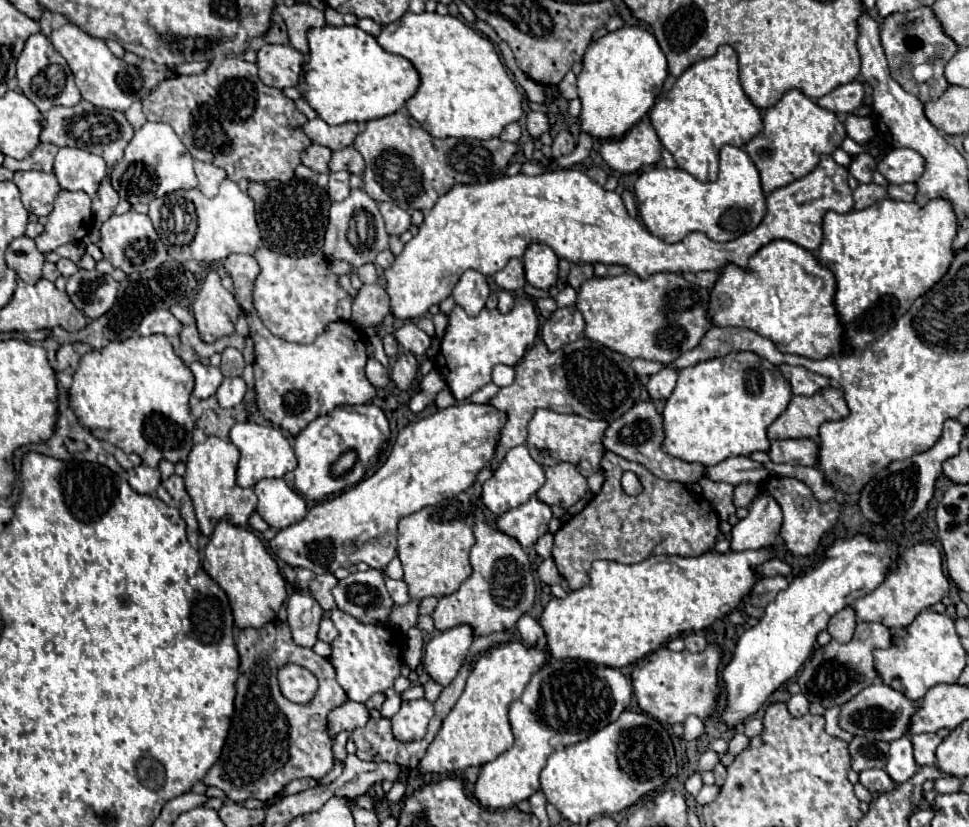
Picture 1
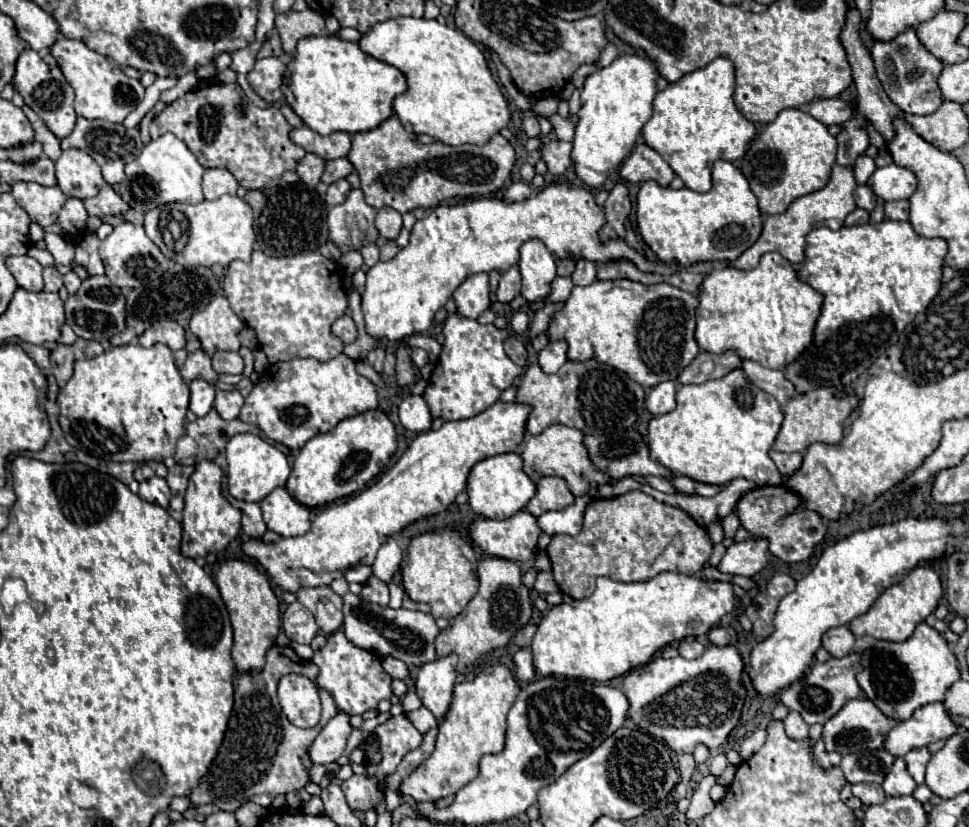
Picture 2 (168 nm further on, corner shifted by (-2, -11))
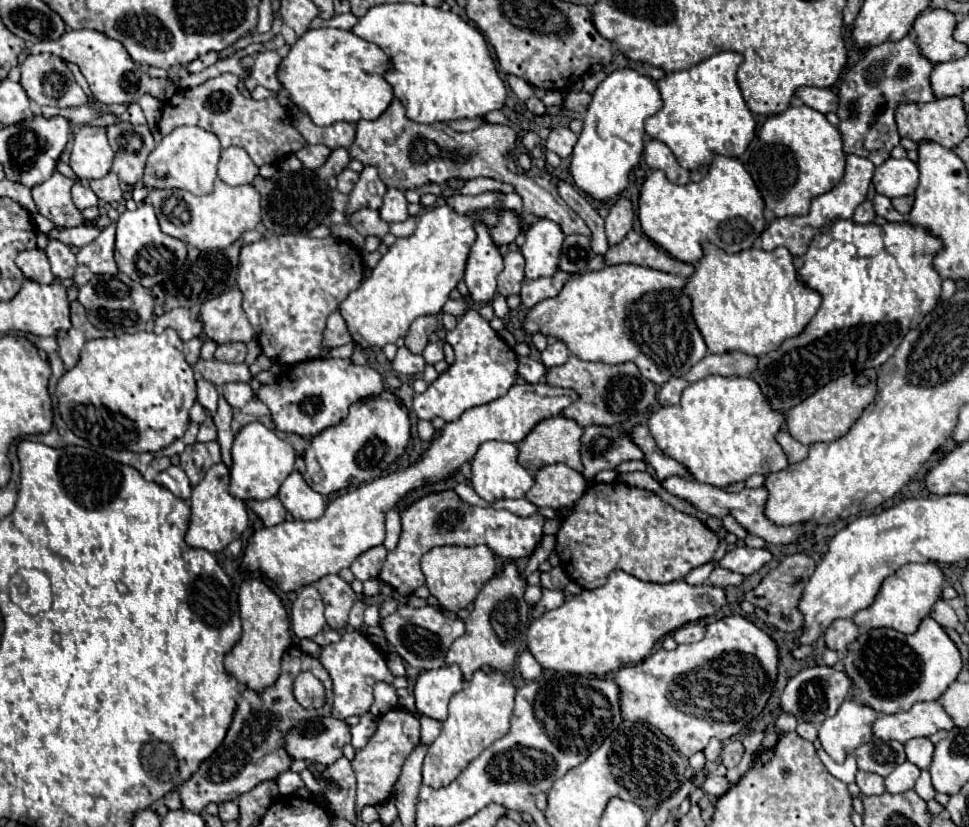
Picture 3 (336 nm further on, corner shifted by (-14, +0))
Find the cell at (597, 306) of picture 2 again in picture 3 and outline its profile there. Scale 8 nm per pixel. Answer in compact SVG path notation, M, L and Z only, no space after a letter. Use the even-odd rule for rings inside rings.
M636 264L604 266L602 270L586 272L580 278L568 280L568 284L564 284L562 292L556 298L548 298L536 304L528 312L524 328L530 334L542 332L544 336L554 336L556 340L566 342L570 352L580 360L600 360L606 364L622 364L630 360L638 366L644 378L662 386L672 376L684 376L708 352L704 338L692 316L692 300L684 292L684 288L686 280L676 274Z

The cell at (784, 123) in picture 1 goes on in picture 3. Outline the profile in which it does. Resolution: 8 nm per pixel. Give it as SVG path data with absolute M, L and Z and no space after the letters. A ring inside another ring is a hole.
M790 106L782 114L770 116L764 126L758 132L758 138L752 142L748 150L750 158L746 158L746 168L750 176L756 180L756 186L760 188L766 208L772 210L776 216L800 216L806 214L810 208L810 202L814 196L820 196L828 192L832 186L836 186L844 176L844 146L842 136L836 126L832 126L826 116L810 106Z

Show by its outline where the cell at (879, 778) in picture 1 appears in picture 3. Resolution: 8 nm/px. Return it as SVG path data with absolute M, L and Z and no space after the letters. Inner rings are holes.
M858 770L856 774L856 784L860 786L864 796L872 796L872 794L884 794L886 786L884 786L884 778L878 774L868 774Z

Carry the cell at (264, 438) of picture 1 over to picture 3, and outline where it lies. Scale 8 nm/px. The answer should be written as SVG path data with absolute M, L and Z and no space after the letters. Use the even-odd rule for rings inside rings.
M260 422L246 424L234 438L232 446L232 470L230 470L230 492L234 496L240 496L242 500L246 498L256 498L256 500L266 500L276 496L280 484L286 480L288 474L294 472L294 460L296 452L294 448L280 440L270 428L266 428Z

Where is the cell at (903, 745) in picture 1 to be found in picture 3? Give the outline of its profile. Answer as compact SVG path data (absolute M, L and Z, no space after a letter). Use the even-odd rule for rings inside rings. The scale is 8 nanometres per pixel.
M906 760L890 776L886 776L886 790L892 794L906 792L906 790L914 788L914 782L918 776L920 776L920 768L916 768L912 762Z

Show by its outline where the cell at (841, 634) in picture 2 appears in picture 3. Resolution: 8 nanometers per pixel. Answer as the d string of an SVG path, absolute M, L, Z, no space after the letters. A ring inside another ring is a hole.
M844 618L844 620L834 620L830 624L830 628L824 634L828 648L840 652L846 650L848 644L852 644L858 638L858 626L854 624L852 618Z

